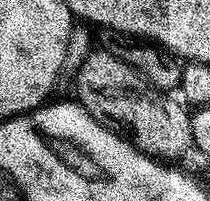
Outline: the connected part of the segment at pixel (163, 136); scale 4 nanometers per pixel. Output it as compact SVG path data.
M99 48L93 50L93 54L88 54L81 60L80 67L76 70L75 97L80 105L86 108L86 112L90 112L90 116L94 116L94 120L98 120L98 124L102 124L107 130L114 130L126 136L141 154L149 154L157 160L176 160L172 158L180 158L187 150L191 151L192 114L175 97L172 99L167 93L153 90L137 70L110 56L110 52Z

